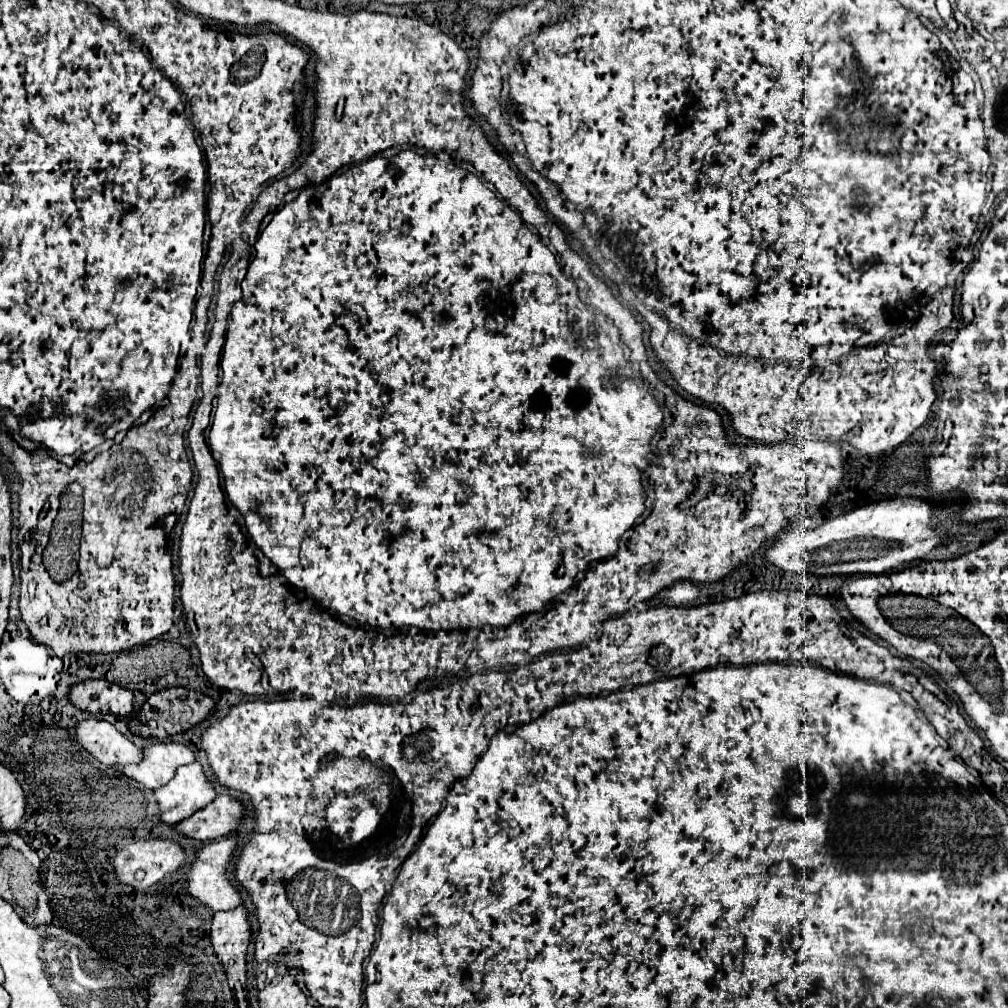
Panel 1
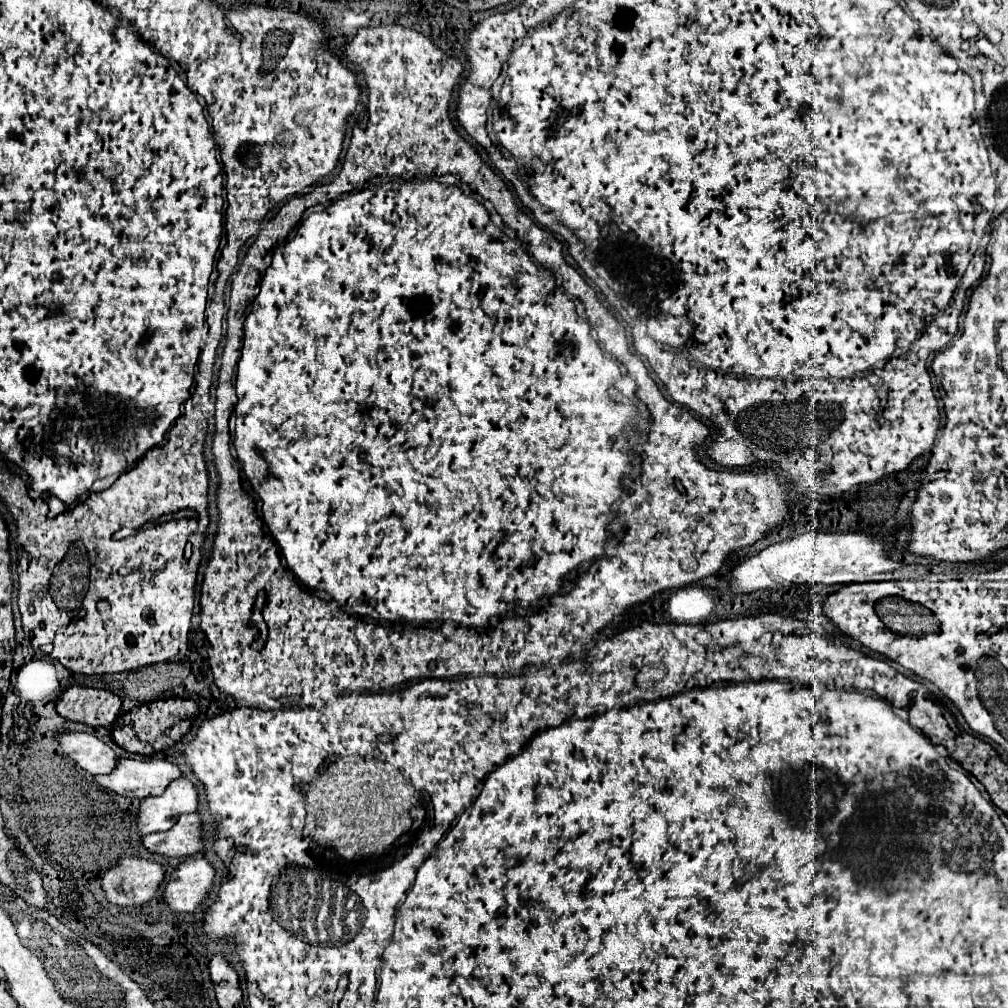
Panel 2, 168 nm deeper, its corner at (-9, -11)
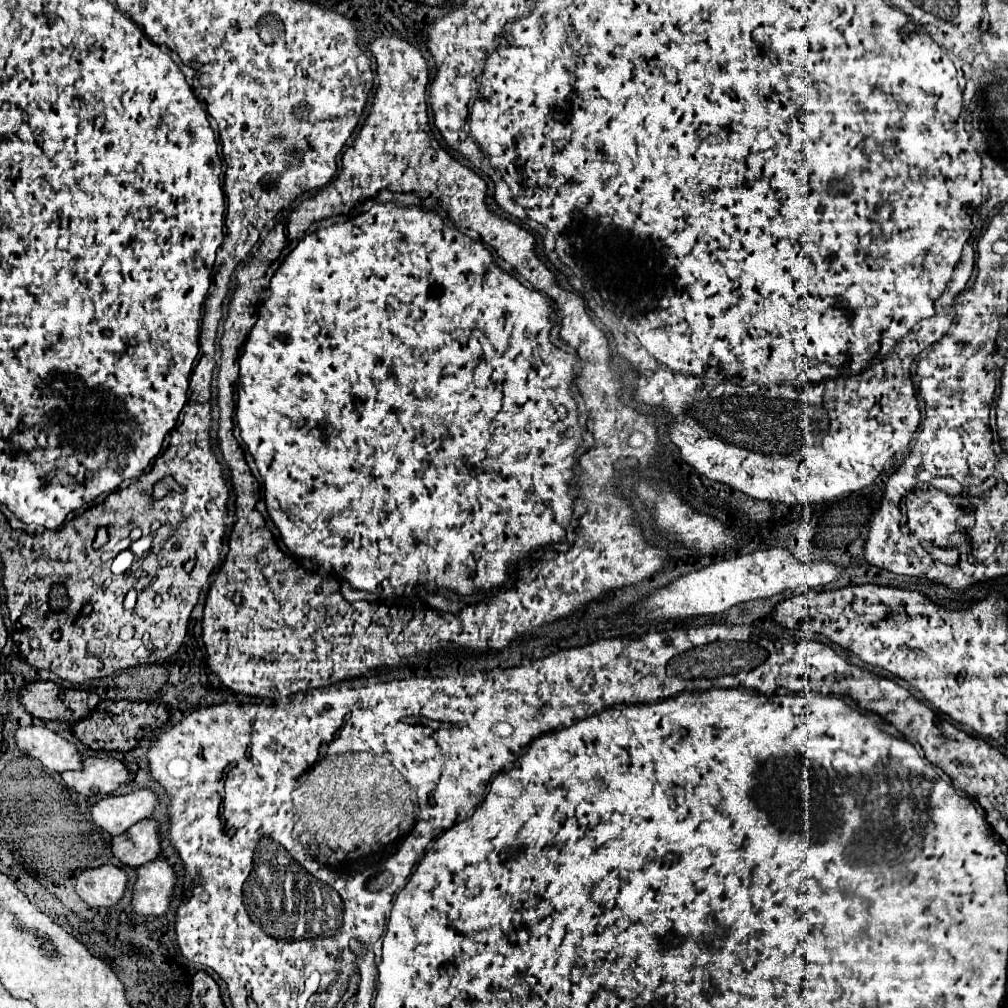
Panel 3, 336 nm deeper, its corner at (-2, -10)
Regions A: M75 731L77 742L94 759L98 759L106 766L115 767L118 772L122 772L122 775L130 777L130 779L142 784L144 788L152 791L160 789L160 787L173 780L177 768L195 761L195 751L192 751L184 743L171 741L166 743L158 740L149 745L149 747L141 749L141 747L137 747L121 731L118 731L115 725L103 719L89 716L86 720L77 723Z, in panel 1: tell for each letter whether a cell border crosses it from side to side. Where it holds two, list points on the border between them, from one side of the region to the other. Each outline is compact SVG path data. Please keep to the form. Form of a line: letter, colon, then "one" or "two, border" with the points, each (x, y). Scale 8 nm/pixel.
A: two, border (144, 749), (143, 760), (115, 767)

